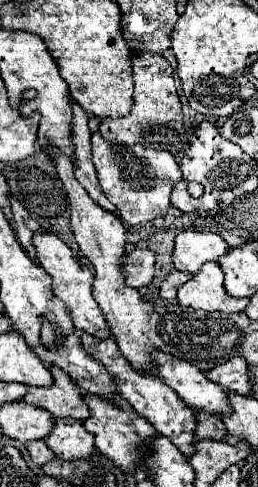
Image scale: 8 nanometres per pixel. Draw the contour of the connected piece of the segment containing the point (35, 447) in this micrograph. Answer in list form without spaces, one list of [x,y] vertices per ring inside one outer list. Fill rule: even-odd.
[[[44,440],[30,442],[30,444],[26,444],[26,448],[28,448],[28,452],[30,452],[32,462],[38,464],[38,466],[42,466],[42,464],[46,464],[46,462],[50,462],[50,460],[54,458],[54,454],[48,450],[48,446],[44,444]]]

